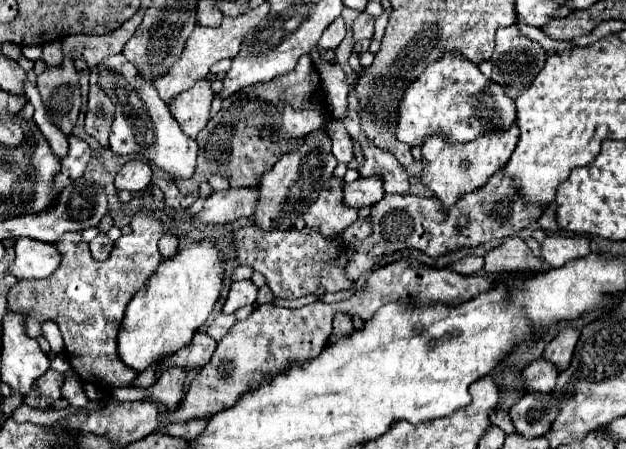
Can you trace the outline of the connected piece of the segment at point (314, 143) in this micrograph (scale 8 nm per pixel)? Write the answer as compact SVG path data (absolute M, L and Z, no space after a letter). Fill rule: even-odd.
M325 130L311 132L305 142L291 154L285 154L267 174L263 174L259 184L259 200L253 212L253 224L261 230L289 230L295 226L295 220L307 210L311 202L317 200L323 182L333 176L337 166L335 156L331 154L331 140Z

